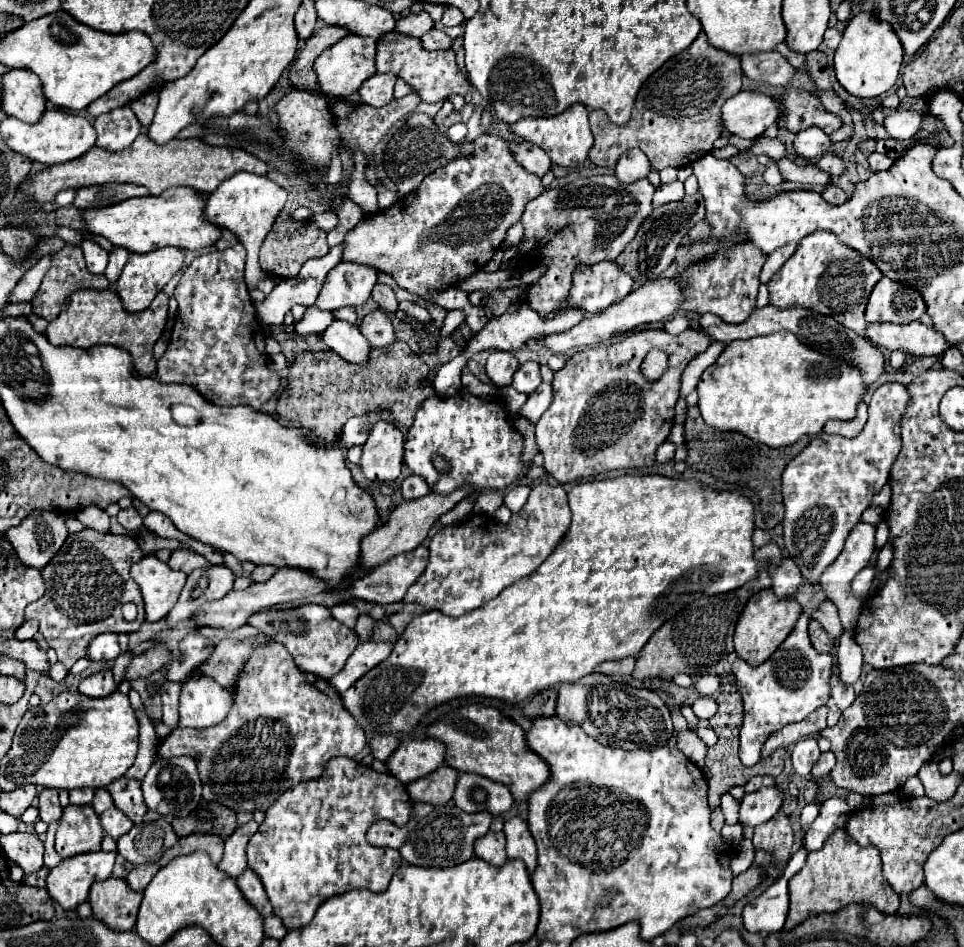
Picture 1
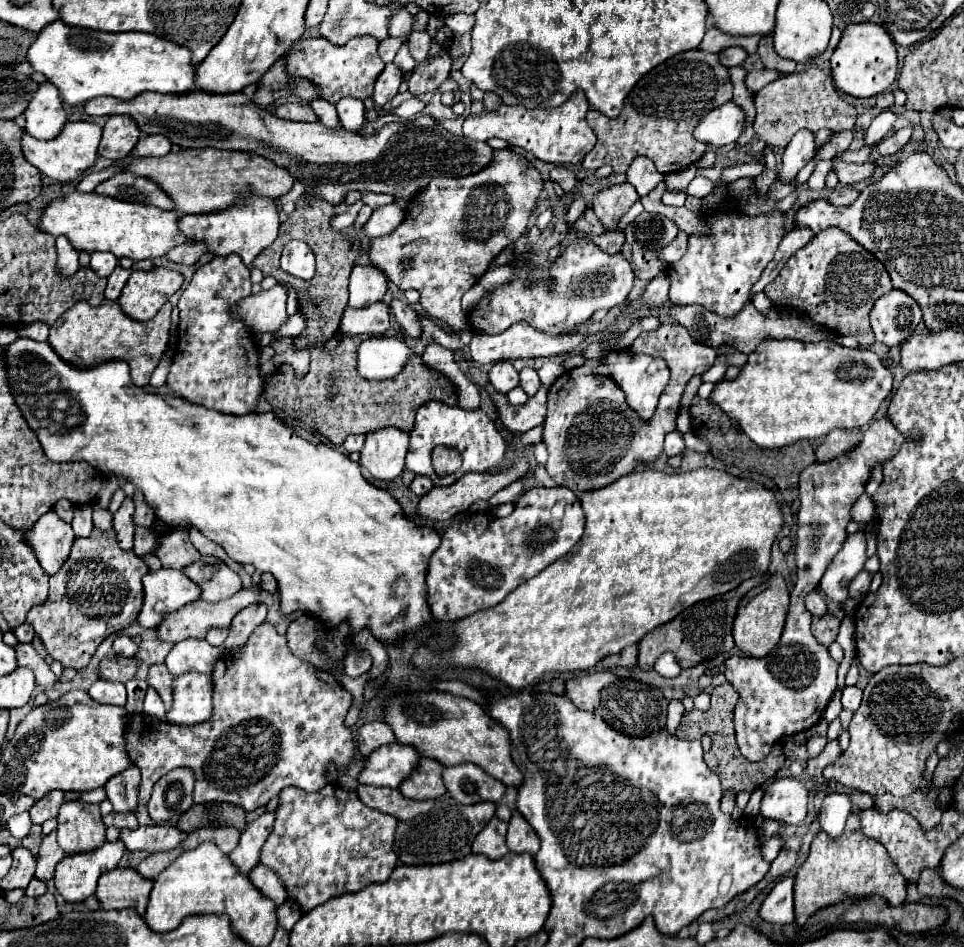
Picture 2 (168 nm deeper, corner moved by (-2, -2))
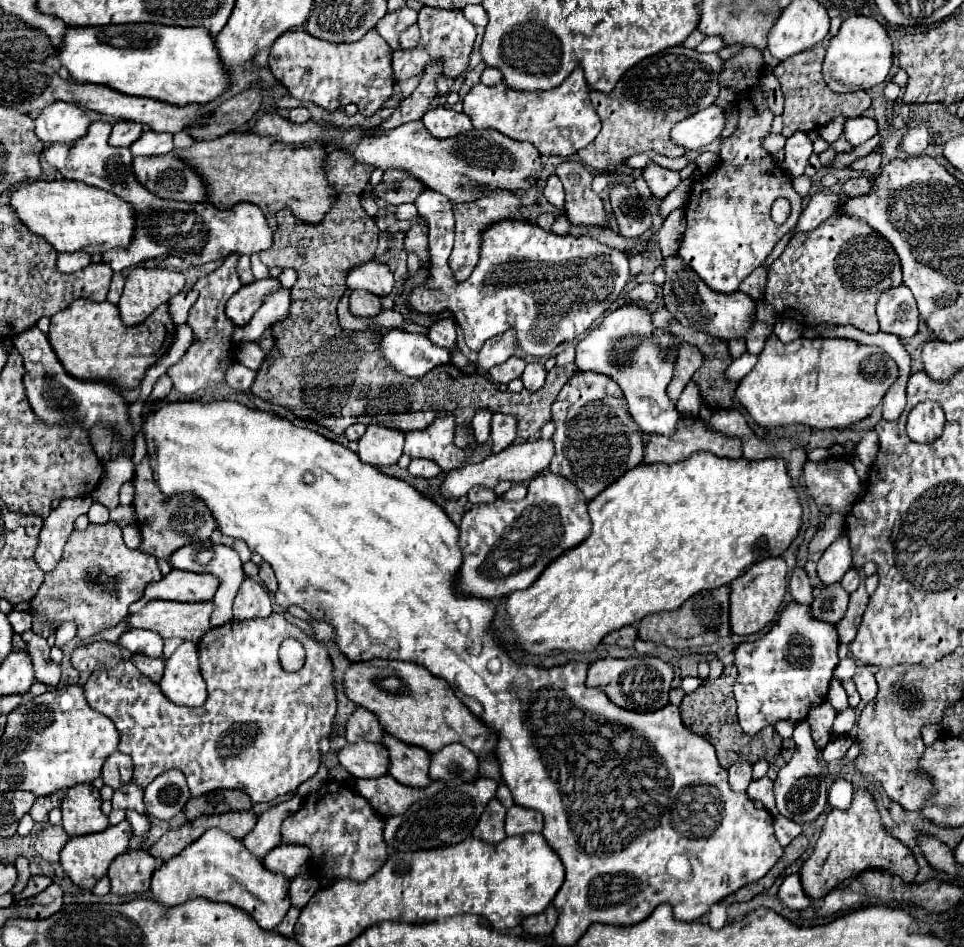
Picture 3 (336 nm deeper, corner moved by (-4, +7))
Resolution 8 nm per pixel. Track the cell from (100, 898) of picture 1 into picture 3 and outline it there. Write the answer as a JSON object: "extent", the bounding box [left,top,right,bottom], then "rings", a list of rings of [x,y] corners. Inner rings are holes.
{"extent":[108,850,162,894],"rings":[[[146,850],[124,852],[110,864],[108,876],[112,882],[112,894],[142,894],[150,888],[150,878],[162,862]]]}

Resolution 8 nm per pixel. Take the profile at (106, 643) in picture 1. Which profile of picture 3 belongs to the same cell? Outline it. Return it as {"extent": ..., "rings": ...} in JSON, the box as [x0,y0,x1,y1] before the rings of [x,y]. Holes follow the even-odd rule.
{"extent":[120,632,164,658],"rings":[[[126,632],[120,636],[120,644],[134,654],[146,654],[158,658],[162,656],[164,640],[156,632]]]}

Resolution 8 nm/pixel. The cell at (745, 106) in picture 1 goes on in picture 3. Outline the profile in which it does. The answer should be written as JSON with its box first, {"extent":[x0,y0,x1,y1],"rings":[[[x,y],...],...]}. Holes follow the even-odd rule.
{"extent":[670,104,724,152],"rings":[[[714,104],[678,122],[670,132],[670,138],[676,146],[682,146],[686,152],[692,152],[702,150],[712,140],[716,140],[722,128],[724,128],[724,110]]]}

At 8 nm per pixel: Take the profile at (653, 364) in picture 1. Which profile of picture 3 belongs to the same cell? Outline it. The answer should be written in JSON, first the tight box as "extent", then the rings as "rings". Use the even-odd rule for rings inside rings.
{"extent":[576,304,680,436],"rings":[[[622,304],[608,312],[600,324],[576,346],[576,364],[580,370],[610,376],[622,388],[630,414],[642,432],[672,436],[680,418],[668,398],[668,384],[678,360],[678,344],[672,334],[654,328],[652,312],[638,304]]]}

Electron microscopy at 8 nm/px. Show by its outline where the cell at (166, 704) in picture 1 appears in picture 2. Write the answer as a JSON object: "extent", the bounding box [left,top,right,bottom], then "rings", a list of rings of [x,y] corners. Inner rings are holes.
{"extent":[148,665,174,709],"rings":[[[152,665],[148,671],[148,685],[158,691],[166,709],[172,707],[172,681],[174,677],[168,673],[166,665]]]}

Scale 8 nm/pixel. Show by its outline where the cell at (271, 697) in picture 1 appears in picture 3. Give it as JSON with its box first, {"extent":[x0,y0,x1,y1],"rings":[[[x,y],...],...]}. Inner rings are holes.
{"extent":[84,612,336,804],"rings":[[[272,612],[268,618],[242,622],[230,620],[222,626],[210,628],[198,642],[198,664],[208,686],[208,698],[198,708],[180,708],[172,704],[160,692],[160,686],[138,672],[130,660],[124,660],[114,668],[100,668],[92,672],[84,684],[90,708],[102,712],[116,724],[120,732],[118,750],[132,758],[134,782],[138,786],[146,788],[162,772],[178,768],[188,778],[192,796],[218,788],[238,788],[244,790],[254,804],[258,804],[272,802],[282,794],[294,792],[304,780],[318,772],[322,758],[318,742],[322,736],[330,734],[332,718],[336,714],[332,662],[320,642],[306,636],[282,614]],[[288,636],[300,640],[306,650],[306,662],[298,672],[286,672],[278,662],[280,642]]]}

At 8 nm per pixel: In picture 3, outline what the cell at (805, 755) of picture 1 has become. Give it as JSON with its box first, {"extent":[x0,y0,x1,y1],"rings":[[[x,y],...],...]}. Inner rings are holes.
{"extent":[806,700,836,750],"rings":[[[824,700],[822,704],[810,708],[810,712],[806,716],[806,722],[812,728],[812,740],[814,740],[818,750],[822,750],[828,744],[828,740],[832,736],[834,718],[836,718],[836,710],[828,700]]]}

